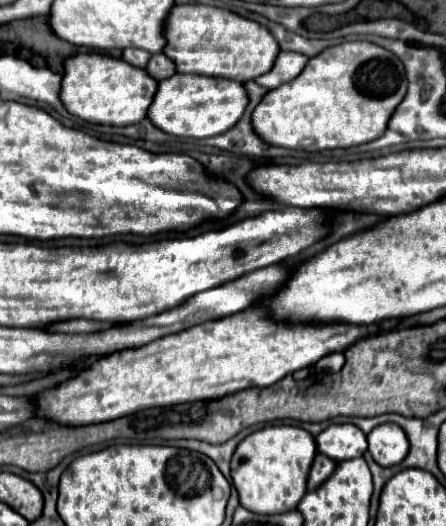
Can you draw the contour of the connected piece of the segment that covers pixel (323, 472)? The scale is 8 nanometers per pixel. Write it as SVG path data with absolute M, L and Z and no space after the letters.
M318 453L314 457L312 467L310 467L310 475L308 475L308 483L306 483L308 491L314 491L318 485L322 485L322 481L326 481L330 477L334 467L336 467L336 463L332 459L328 459L326 455Z

